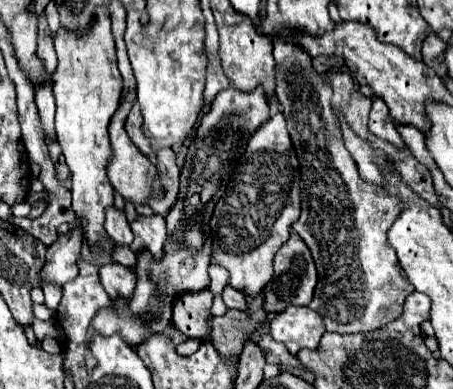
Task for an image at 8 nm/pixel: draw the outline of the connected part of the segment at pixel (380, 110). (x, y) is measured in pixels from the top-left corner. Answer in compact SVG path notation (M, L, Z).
M373 97L373 109L371 109L371 119L369 119L369 131L375 133L377 137L393 143L395 147L405 147L401 135L397 135L395 123L389 117L389 109L385 107L385 101L379 97Z

